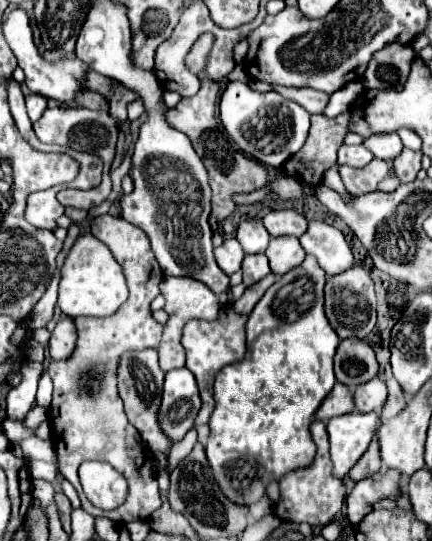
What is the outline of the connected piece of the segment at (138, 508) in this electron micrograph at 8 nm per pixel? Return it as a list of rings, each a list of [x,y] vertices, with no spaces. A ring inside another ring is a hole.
[[[101,215],[91,221],[91,233],[103,241],[113,253],[115,261],[123,267],[127,279],[129,297],[109,317],[75,317],[79,333],[75,353],[65,361],[51,361],[47,373],[53,381],[53,401],[49,407],[49,421],[53,425],[53,443],[59,453],[59,473],[75,487],[81,499],[81,507],[89,515],[105,515],[115,523],[129,523],[133,519],[147,519],[155,509],[161,507],[159,487],[153,473],[151,451],[143,445],[139,431],[127,421],[123,401],[117,393],[117,361],[125,349],[147,349],[157,347],[163,327],[151,317],[151,301],[159,295],[159,283],[163,279],[161,267],[151,251],[147,235],[127,223],[121,217]],[[83,461],[107,461],[125,479],[129,479],[129,493],[121,507],[113,511],[97,509],[85,497],[77,469]]]

